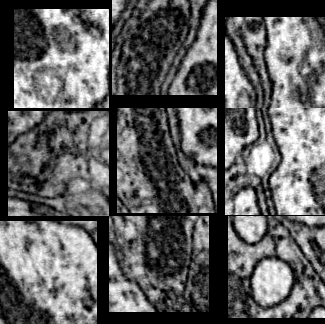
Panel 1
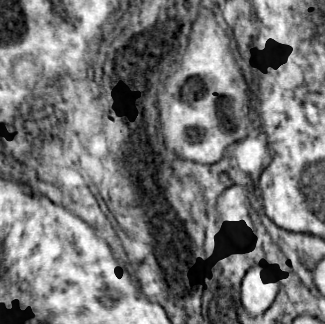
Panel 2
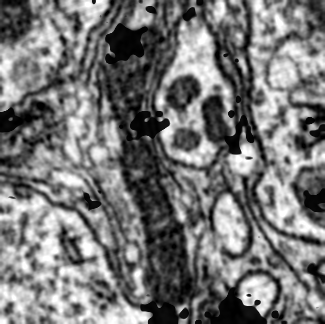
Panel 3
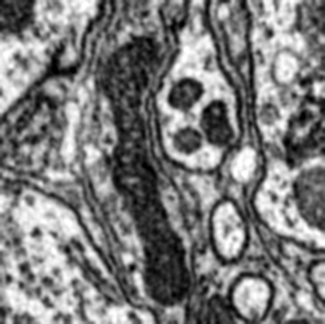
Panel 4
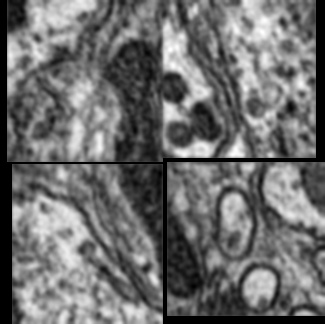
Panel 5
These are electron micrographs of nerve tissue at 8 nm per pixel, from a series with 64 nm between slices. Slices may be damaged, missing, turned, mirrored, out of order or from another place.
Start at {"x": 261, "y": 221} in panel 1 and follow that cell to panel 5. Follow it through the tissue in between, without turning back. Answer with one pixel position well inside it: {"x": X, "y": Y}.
{"x": 236, "y": 227}

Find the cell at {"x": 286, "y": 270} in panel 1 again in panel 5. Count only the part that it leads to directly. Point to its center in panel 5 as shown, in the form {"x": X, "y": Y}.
{"x": 259, "y": 289}

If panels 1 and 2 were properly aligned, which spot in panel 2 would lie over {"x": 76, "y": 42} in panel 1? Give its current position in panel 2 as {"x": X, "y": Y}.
{"x": 55, "y": 30}

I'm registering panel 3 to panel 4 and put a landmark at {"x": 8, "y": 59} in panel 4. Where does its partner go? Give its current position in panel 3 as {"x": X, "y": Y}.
{"x": 2, "y": 61}

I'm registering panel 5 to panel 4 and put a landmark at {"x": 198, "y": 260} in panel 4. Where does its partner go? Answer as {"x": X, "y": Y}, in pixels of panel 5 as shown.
{"x": 209, "y": 251}

